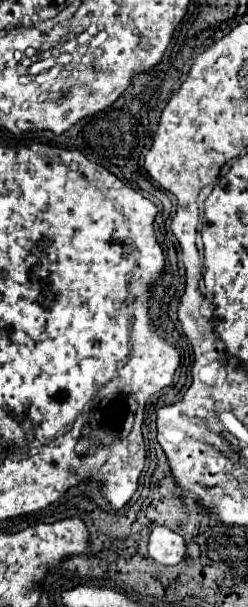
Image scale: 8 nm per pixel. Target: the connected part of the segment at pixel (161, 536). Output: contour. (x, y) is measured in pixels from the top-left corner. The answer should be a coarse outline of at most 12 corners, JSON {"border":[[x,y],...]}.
{"border":[[167,526],[149,536],[149,556],[165,566],[187,556],[187,542]]}

